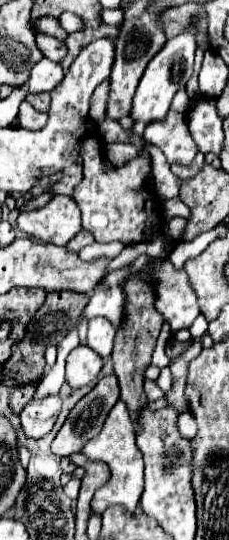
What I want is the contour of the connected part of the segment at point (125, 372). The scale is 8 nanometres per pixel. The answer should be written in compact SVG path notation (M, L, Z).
M142 273L142 277L130 277L124 285L124 293L128 297L126 299L126 321L116 335L112 351L114 371L116 371L116 377L120 381L120 399L128 405L134 425L140 417L140 411L148 403L146 395L144 395L144 389L142 389L142 385L144 385L142 371L151 364L160 327L164 323L162 313L154 311L154 289L150 289L150 285L146 285L144 279L146 279L146 273Z

